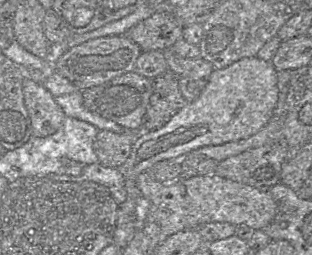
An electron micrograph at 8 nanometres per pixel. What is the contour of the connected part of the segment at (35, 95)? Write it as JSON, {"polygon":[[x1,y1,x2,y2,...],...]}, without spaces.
{"polygon":[[31,78,24,79,23,92,31,118,32,136,48,137,54,134,67,117,56,98,43,84]]}

